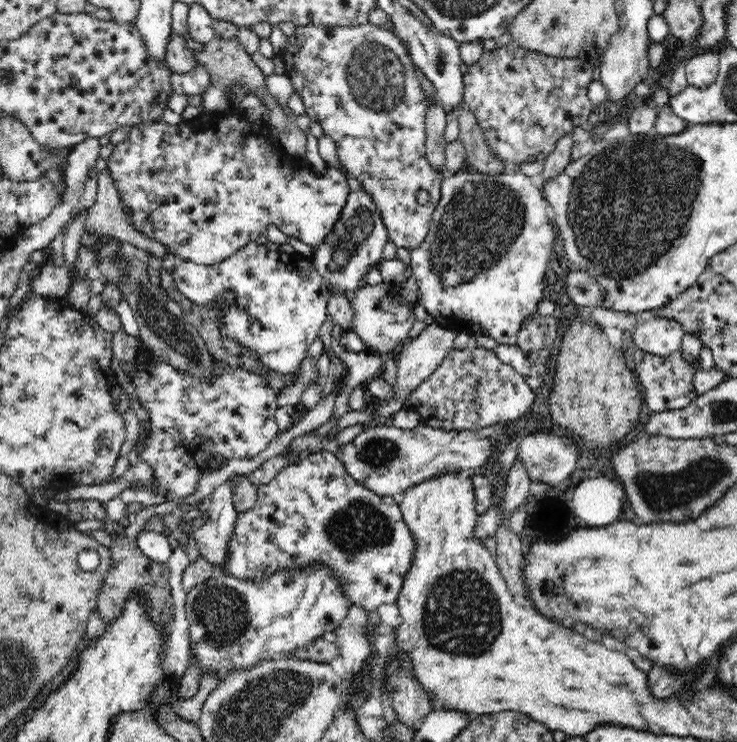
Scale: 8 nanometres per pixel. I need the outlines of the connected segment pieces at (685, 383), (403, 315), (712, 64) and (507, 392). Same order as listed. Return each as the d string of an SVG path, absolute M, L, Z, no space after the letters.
M680 348L669 355L646 353L640 349L634 349L630 355L634 360L634 372L638 374L638 383L644 388L645 410L650 414L686 408L698 398L698 393L694 392L693 379L694 374L701 369L699 358L686 361Z
M384 282L376 285L364 284L353 292L350 304L353 308L352 331L364 342L366 348L384 355L410 339L409 332L416 317L409 304L400 302L392 285Z
M716 50L701 51L690 56L686 64L686 76L694 88L710 86L720 71L720 60Z
M467 346L459 350L453 348L448 351L442 364L431 374L434 376L434 386L424 386L421 382L410 392L406 410L420 414L420 424L444 430L476 431L485 426L495 425L498 422L514 422L522 418L532 408L536 396L533 388L524 380L514 367L502 363L498 355L492 350Z

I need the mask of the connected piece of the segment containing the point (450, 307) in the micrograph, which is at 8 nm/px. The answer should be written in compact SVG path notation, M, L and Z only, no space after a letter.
M463 169L451 175L446 175L441 184L441 202L430 220L430 227L426 239L416 246L409 249L412 255L412 262L409 265L412 269L414 280L418 284L418 300L422 304L432 319L441 324L442 327L458 333L467 335L481 334L486 337L494 338L498 345L506 344L509 346L517 345L519 333L522 330L522 322L526 318L533 317L538 313L538 304L544 300L544 278L550 256L553 252L553 244L556 240L557 231L549 218L549 204L543 197L543 191L538 189L533 178L522 174L519 170L515 173L499 175L482 174L470 169Z

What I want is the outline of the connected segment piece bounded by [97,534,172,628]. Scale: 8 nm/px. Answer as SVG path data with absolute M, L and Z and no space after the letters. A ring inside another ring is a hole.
M125 534L113 537L112 544L108 547L112 556L112 568L106 572L97 600L97 612L102 620L110 625L110 622L118 619L122 614L122 608L129 601L134 592L144 592L150 600L158 600L158 604L146 604L146 614L149 620L156 626L166 626L172 622L172 592L168 584L170 571L167 563L159 563L148 558L135 540L130 540ZM144 588L144 590L142 590Z

